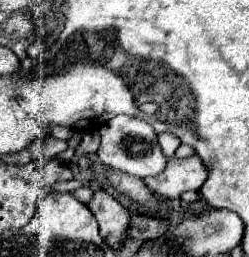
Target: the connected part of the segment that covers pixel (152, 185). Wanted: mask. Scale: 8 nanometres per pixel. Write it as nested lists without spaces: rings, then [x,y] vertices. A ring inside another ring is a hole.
[[[168,132],[160,134],[158,142],[166,156],[166,168],[158,176],[146,178],[144,180],[146,186],[154,194],[160,194],[168,200],[176,200],[188,190],[198,190],[202,186],[202,182],[206,180],[206,168],[202,166],[202,160],[198,156],[176,158],[174,152],[176,152],[180,140]]]

